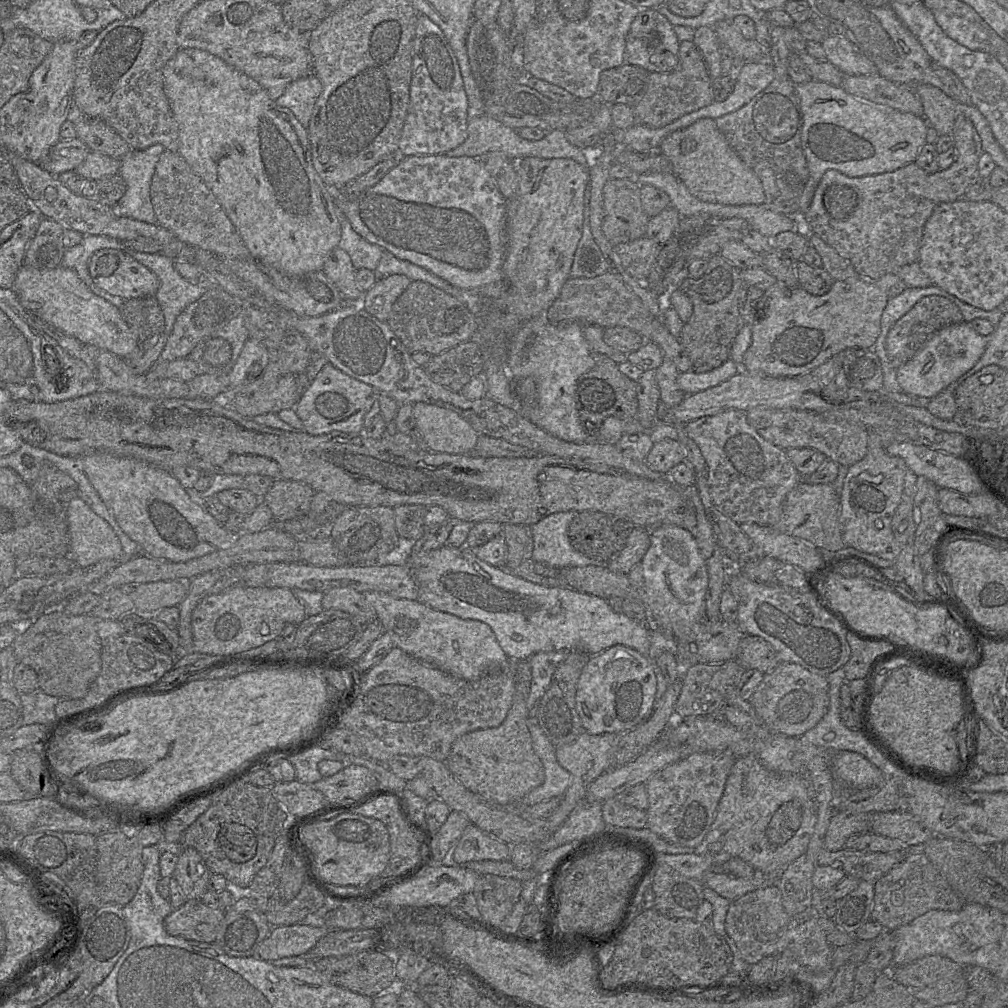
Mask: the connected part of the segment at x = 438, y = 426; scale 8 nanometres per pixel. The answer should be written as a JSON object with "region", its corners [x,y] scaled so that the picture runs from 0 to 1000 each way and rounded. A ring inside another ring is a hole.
{"region":[[[422,399],[410,401],[412,423],[426,446],[446,450],[466,450],[475,430],[452,409]]]}

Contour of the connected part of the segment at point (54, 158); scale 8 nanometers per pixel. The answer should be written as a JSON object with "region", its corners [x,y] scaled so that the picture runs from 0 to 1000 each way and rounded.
{"region":[[[75,135],[67,140],[58,140],[40,163],[51,173],[58,175],[65,170],[73,170],[88,151],[87,145]]]}

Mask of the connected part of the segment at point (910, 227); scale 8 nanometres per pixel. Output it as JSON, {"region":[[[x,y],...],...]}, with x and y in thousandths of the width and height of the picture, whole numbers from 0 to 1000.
{"region":[[[951,114],[945,131],[949,158],[938,169],[920,172],[907,161],[885,171],[843,176],[831,169],[820,169],[807,193],[803,206],[796,213],[796,222],[803,231],[813,234],[840,257],[858,277],[870,279],[881,271],[889,271],[897,263],[911,259],[916,227],[927,207],[934,201],[945,200],[956,193],[970,177],[970,162],[976,152],[972,135],[962,118]]]}

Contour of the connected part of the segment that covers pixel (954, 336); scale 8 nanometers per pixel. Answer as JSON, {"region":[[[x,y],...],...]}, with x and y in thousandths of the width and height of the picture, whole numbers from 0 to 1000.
{"region":[[[961,319],[938,323],[925,332],[902,358],[889,366],[891,381],[894,387],[902,392],[925,395],[961,368],[976,350],[978,341],[979,335],[971,331]]]}

